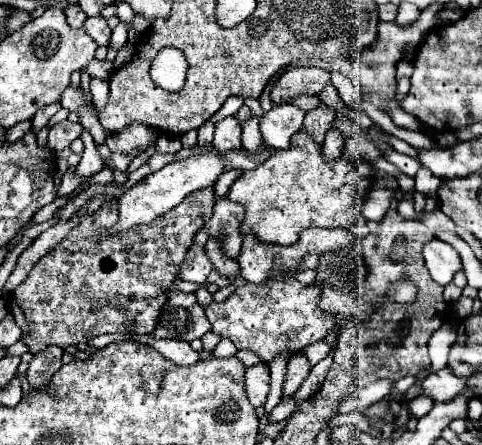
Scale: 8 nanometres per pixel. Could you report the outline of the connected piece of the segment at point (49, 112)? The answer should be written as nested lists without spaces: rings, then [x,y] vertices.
[[[55,103],[55,105],[47,105],[47,109],[41,109],[39,113],[35,113],[35,117],[31,119],[31,131],[39,133],[59,109],[61,109],[61,103]]]

